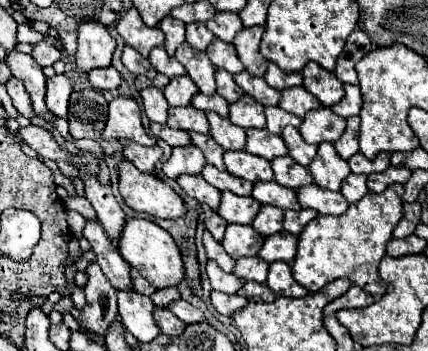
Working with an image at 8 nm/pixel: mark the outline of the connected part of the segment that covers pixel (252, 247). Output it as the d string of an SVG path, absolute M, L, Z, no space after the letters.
M229 224L221 244L229 256L239 260L243 256L257 256L257 252L263 246L263 240L265 238L259 232L255 232L251 226Z

